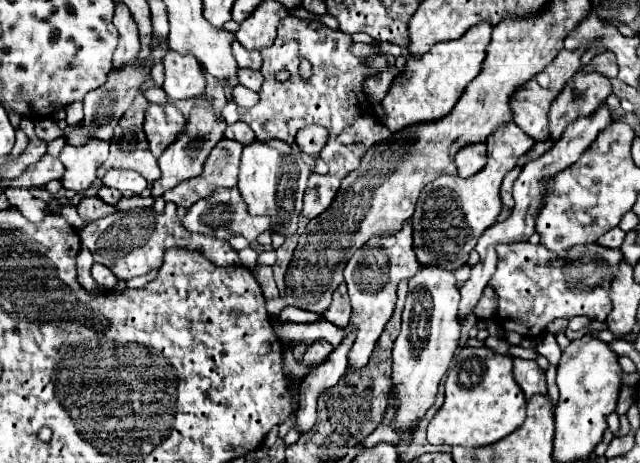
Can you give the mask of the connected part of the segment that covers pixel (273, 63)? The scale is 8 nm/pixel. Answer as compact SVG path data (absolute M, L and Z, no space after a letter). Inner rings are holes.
M299 17L283 19L273 47L261 51L261 73L265 81L259 93L259 103L251 109L239 109L239 119L255 131L257 141L261 143L271 139L293 143L297 131L313 123L323 125L329 131L331 149L321 149L319 153L329 171L325 175L311 173L309 177L303 199L303 217L307 219L315 219L333 203L341 179L359 167L361 157L367 153L369 147L389 141L393 137L393 133L385 125L379 125L375 121L375 115L371 117L371 103L363 93L363 81L377 75L379 69L369 67L367 57L353 55L349 51L349 45L349 35L341 35L339 31L333 31L323 23L309 23ZM299 53L301 59L307 59L313 67L313 75L309 81L303 81L299 77ZM281 69L287 69L291 73L291 77L283 83L275 81L275 73Z

